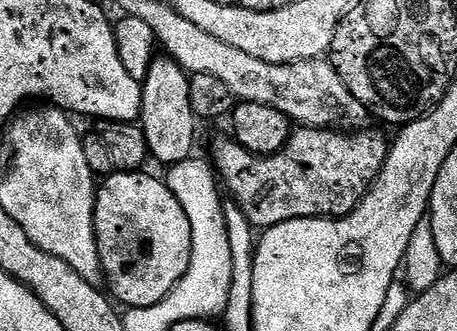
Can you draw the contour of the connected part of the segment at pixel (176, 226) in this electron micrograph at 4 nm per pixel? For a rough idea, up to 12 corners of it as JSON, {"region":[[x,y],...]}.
{"region":[[167,181],[99,183],[111,297],[141,310],[186,276],[192,229]]}

